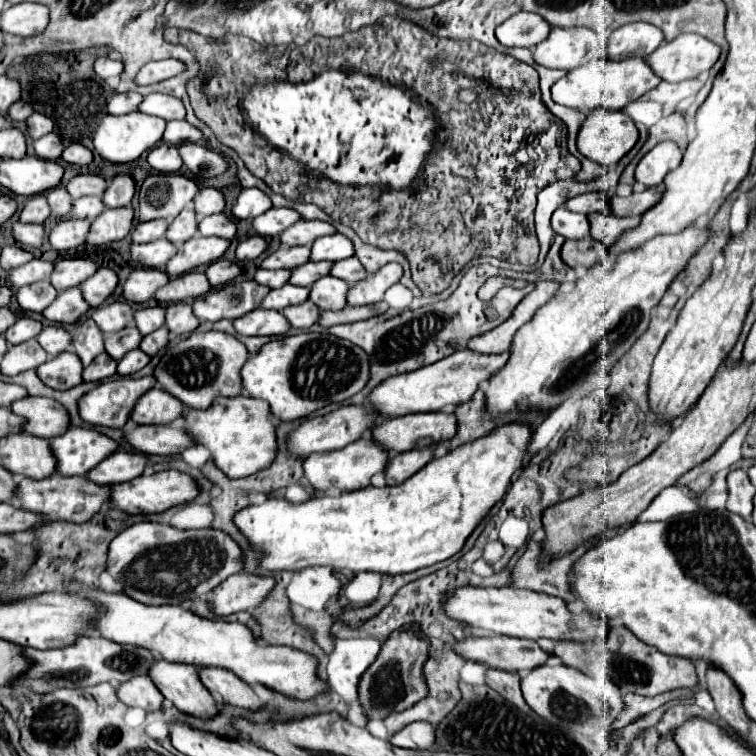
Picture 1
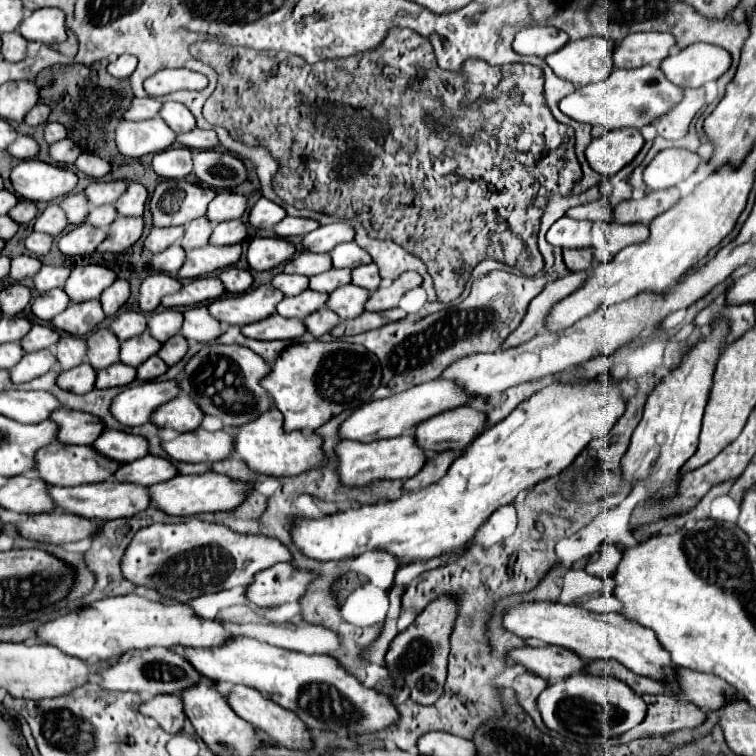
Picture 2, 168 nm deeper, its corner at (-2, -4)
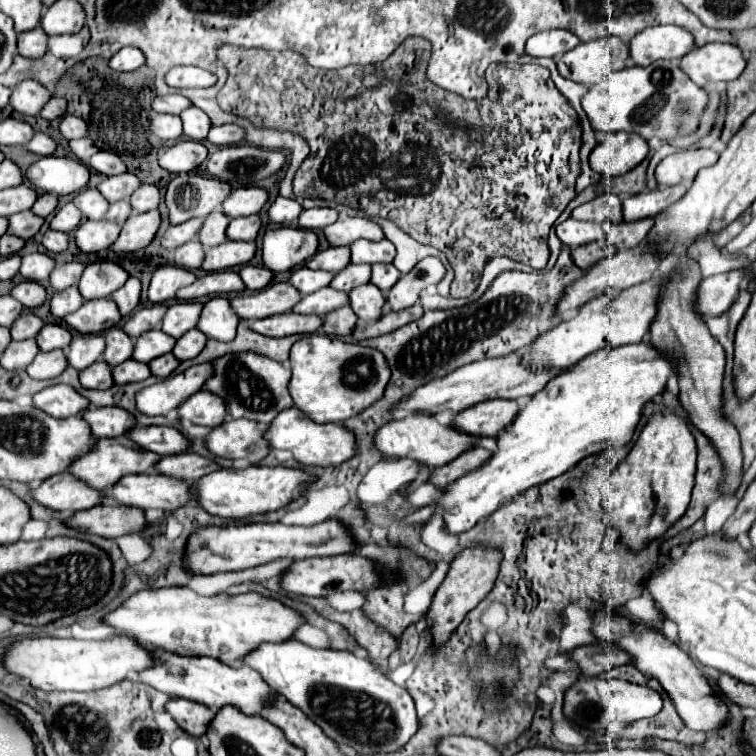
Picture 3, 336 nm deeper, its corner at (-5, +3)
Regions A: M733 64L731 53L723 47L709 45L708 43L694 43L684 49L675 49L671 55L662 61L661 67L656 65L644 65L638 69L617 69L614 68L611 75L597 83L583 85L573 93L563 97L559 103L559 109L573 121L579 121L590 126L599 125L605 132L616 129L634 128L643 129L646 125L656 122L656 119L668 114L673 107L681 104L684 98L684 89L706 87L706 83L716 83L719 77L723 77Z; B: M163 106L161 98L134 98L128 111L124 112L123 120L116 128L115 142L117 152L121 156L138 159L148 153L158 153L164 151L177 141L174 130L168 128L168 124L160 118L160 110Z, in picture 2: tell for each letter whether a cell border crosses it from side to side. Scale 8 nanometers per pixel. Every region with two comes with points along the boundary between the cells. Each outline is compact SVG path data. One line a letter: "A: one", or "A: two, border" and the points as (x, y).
A: two, border (661, 67), (663, 74), (673, 84), (677, 84), (683, 89)
B: two, border (159, 116), (141, 120), (123, 120)

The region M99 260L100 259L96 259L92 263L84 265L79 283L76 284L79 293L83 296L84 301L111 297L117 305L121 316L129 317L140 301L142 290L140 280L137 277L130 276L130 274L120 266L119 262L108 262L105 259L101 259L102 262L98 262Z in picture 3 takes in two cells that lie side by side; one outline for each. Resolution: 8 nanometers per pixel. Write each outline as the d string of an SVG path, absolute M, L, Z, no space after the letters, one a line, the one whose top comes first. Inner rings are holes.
M105 259L98 262L99 260L84 265L79 283L76 284L84 301L110 297L112 292L130 278L130 274L119 262L108 262Z
M130 276L127 282L123 283L123 286L111 293L110 297L117 305L122 317L129 317L137 307L141 296L141 285L137 277Z

